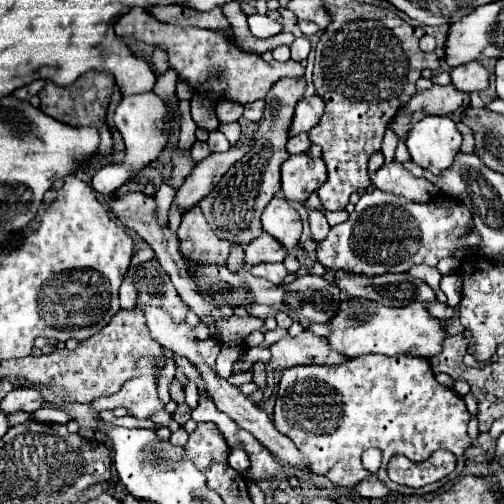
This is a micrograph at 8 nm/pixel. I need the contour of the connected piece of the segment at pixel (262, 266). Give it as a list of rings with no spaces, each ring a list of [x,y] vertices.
[[[259,263],[259,265],[251,267],[251,273],[255,277],[263,277],[263,279],[271,281],[273,285],[281,285],[287,277],[287,269],[283,263]]]

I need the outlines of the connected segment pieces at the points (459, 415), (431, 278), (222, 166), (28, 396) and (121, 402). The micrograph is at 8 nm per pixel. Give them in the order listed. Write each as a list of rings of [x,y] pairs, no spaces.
[[[365,355],[341,365],[299,365],[285,369],[279,381],[273,425],[293,439],[299,451],[309,459],[309,471],[329,477],[339,487],[355,489],[369,477],[361,465],[361,453],[369,447],[383,451],[383,467],[377,479],[401,495],[425,495],[443,481],[411,489],[395,485],[387,475],[387,463],[393,455],[407,455],[411,461],[425,461],[437,449],[447,449],[457,457],[457,467],[449,475],[453,481],[465,467],[463,451],[471,445],[467,435],[469,411],[463,399],[449,387],[435,381],[429,359],[425,357],[385,357]]]
[[[425,264],[413,266],[410,268],[410,275],[412,277],[421,279],[422,281],[425,281],[425,283],[433,288],[437,295],[437,299],[441,301],[441,303],[446,303],[446,295],[441,291],[439,287],[442,275],[436,267],[431,267]]]
[[[237,145],[231,147],[225,153],[211,153],[203,161],[199,161],[193,169],[193,173],[185,179],[185,183],[179,187],[175,203],[179,211],[189,211],[189,207],[195,207],[205,195],[213,191],[213,187],[219,183],[219,179],[225,175],[225,171],[237,163],[245,153],[249,151],[249,145]]]
[[[13,389],[5,399],[1,399],[1,409],[11,413],[11,411],[35,411],[43,407],[45,401],[43,397],[33,391],[33,389]]]
[[[139,359],[137,371],[139,371],[139,375],[125,381],[121,391],[117,391],[109,397],[95,399],[95,403],[91,403],[95,407],[95,411],[99,413],[103,409],[125,407],[131,417],[145,421],[145,419],[151,419],[153,413],[165,409],[165,405],[163,405],[163,401],[159,399],[159,393],[157,393],[153,359]]]

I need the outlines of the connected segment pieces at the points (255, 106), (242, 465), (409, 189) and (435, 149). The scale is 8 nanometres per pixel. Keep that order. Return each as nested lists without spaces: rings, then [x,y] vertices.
[[[263,99],[253,101],[253,103],[249,103],[249,105],[245,107],[243,117],[249,119],[249,121],[255,121],[255,123],[257,123],[257,121],[263,117],[263,109],[265,109],[265,101],[263,101]]]
[[[240,448],[231,449],[227,461],[229,466],[236,471],[243,473],[250,466],[250,461],[247,453]]]
[[[393,161],[389,165],[383,165],[373,175],[373,185],[385,193],[393,193],[397,197],[409,199],[409,201],[429,201],[433,195],[441,195],[441,189],[427,181],[425,177],[411,175],[401,163]]]
[[[427,115],[413,123],[405,143],[417,165],[439,175],[453,167],[453,159],[461,147],[461,133],[447,115]]]

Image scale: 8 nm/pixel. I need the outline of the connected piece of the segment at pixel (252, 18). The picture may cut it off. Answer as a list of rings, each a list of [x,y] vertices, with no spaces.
[[[259,13],[255,15],[249,15],[247,17],[249,21],[249,29],[255,37],[261,37],[261,39],[267,39],[267,37],[273,37],[277,33],[281,33],[281,23],[279,21],[273,21],[269,17],[263,17]]]

